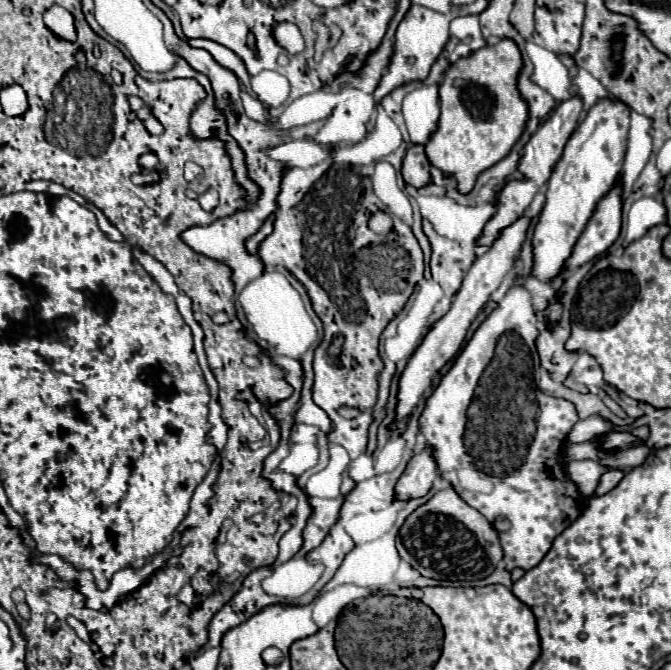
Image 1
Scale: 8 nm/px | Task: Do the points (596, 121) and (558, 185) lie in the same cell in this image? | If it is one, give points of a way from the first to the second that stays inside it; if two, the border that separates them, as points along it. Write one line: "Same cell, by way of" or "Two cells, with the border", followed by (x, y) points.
Same cell, by way of (591, 125), (568, 159), (557, 183)

